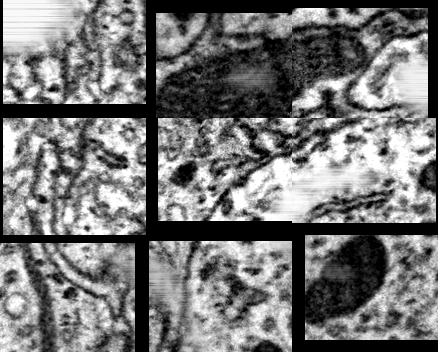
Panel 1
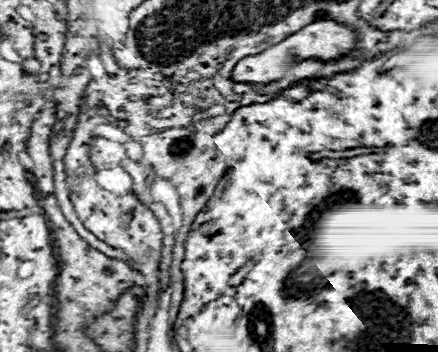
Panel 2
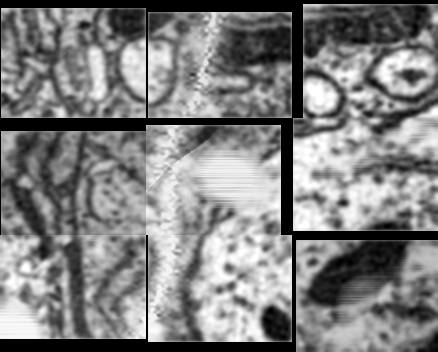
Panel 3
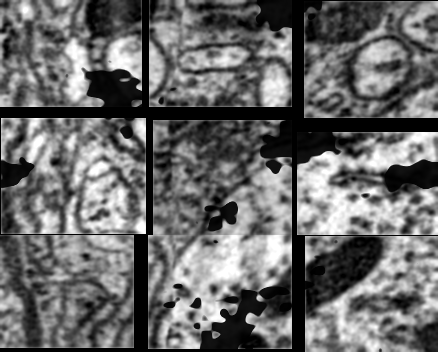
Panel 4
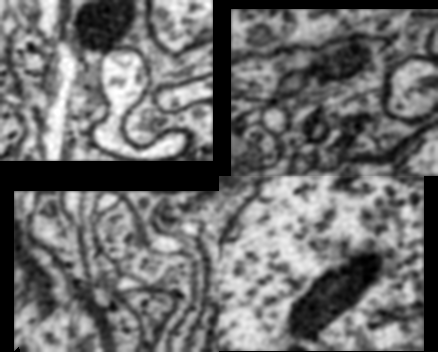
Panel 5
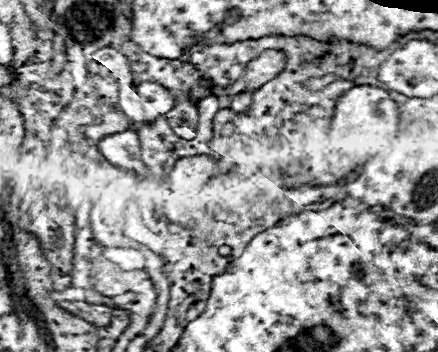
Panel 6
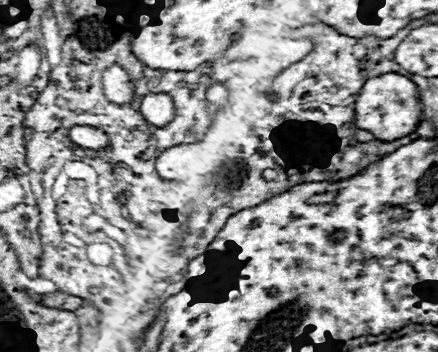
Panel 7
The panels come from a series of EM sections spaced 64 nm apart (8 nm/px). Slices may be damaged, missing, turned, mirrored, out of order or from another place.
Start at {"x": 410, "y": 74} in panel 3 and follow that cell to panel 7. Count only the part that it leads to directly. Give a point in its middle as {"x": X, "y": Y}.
{"x": 389, "y": 105}

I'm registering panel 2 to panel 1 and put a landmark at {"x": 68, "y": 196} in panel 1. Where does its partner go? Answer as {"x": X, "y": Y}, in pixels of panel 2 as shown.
{"x": 70, "y": 158}

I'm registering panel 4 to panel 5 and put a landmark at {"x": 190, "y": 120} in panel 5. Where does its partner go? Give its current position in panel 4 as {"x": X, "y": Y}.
{"x": 202, "y": 85}

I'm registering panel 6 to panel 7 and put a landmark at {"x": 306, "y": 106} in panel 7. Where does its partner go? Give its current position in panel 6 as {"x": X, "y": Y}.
{"x": 288, "y": 119}

